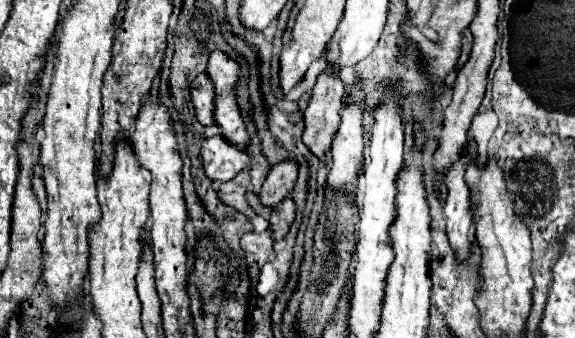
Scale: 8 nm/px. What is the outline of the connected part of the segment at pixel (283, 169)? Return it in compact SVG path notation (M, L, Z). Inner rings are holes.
M281 162L273 166L267 174L267 180L263 182L259 202L263 206L275 208L283 198L287 198L295 186L297 180L297 164L295 162Z

